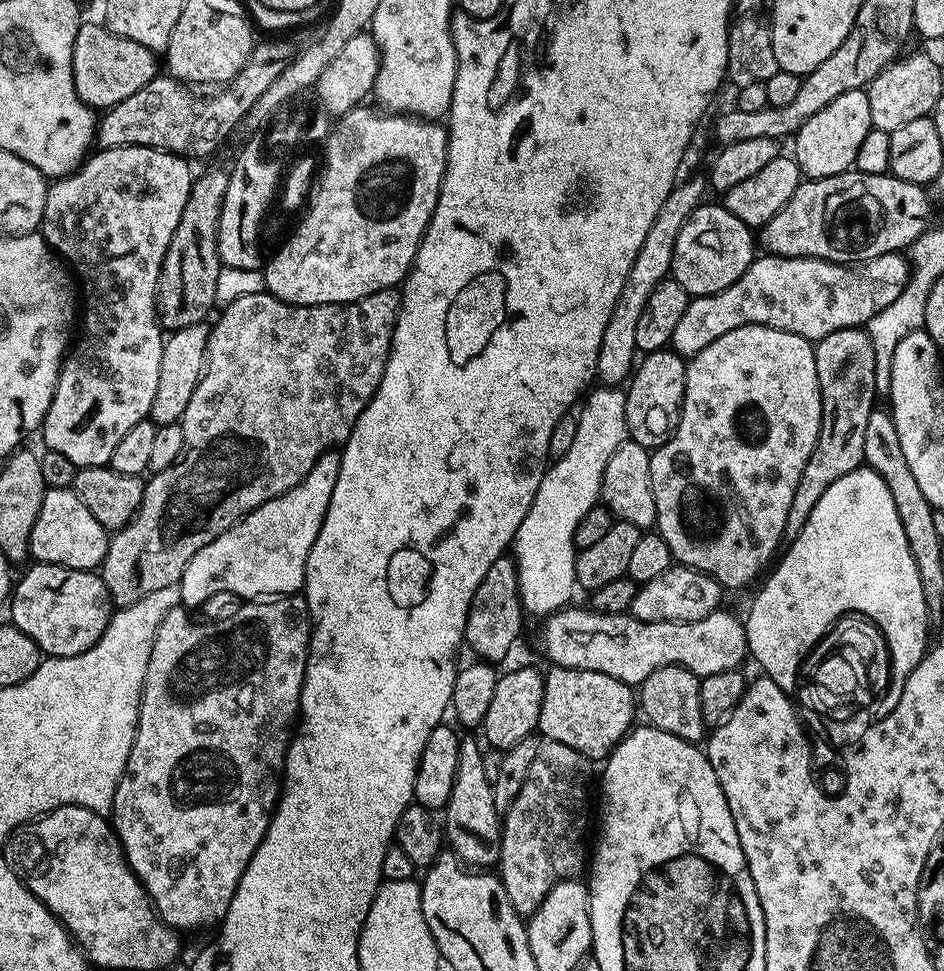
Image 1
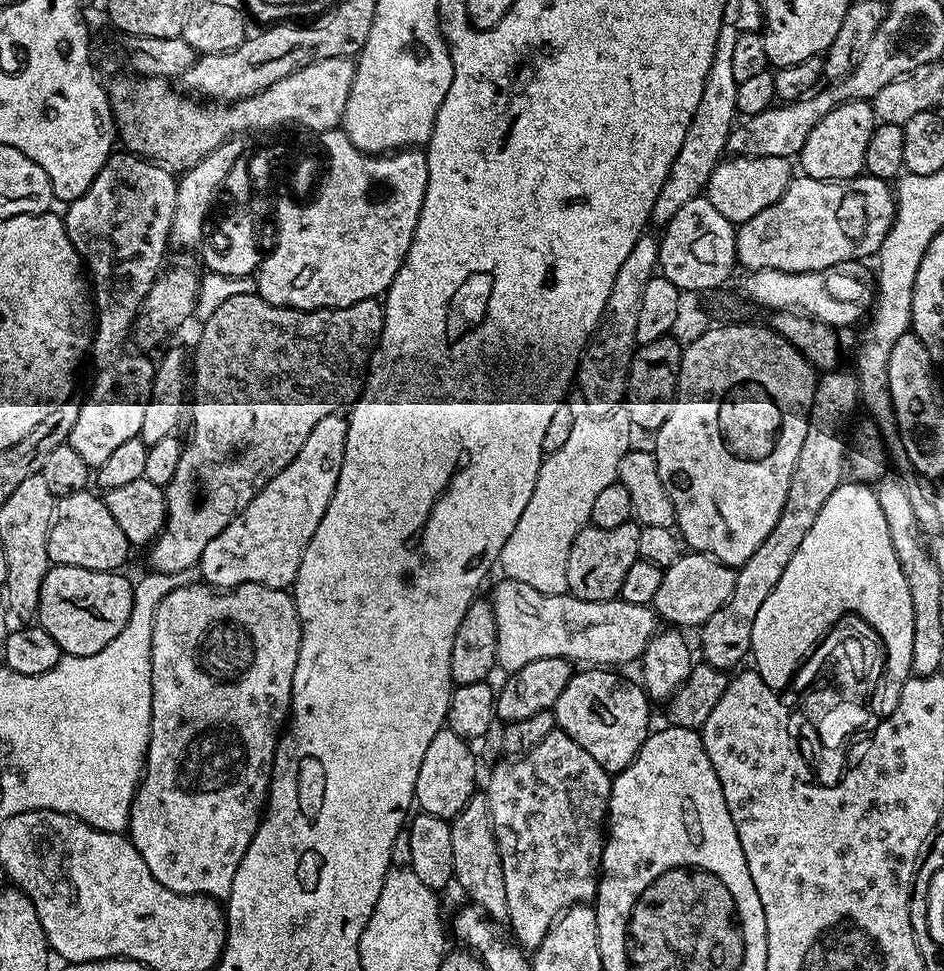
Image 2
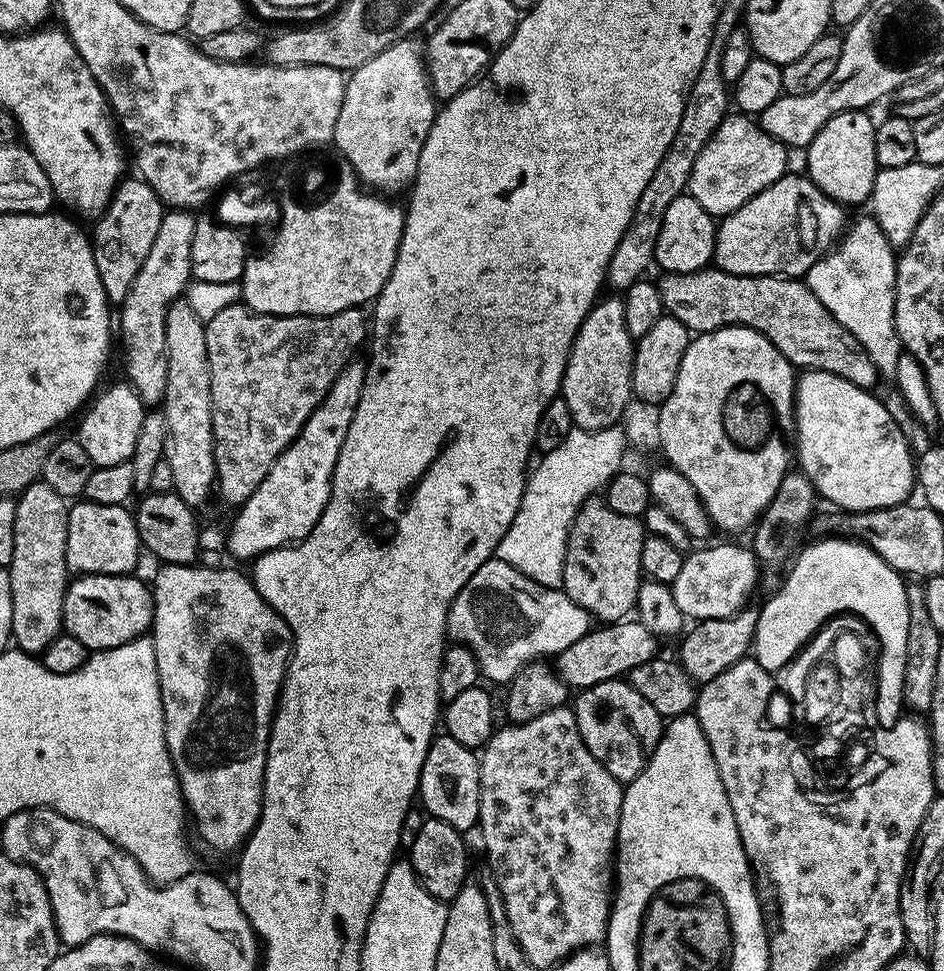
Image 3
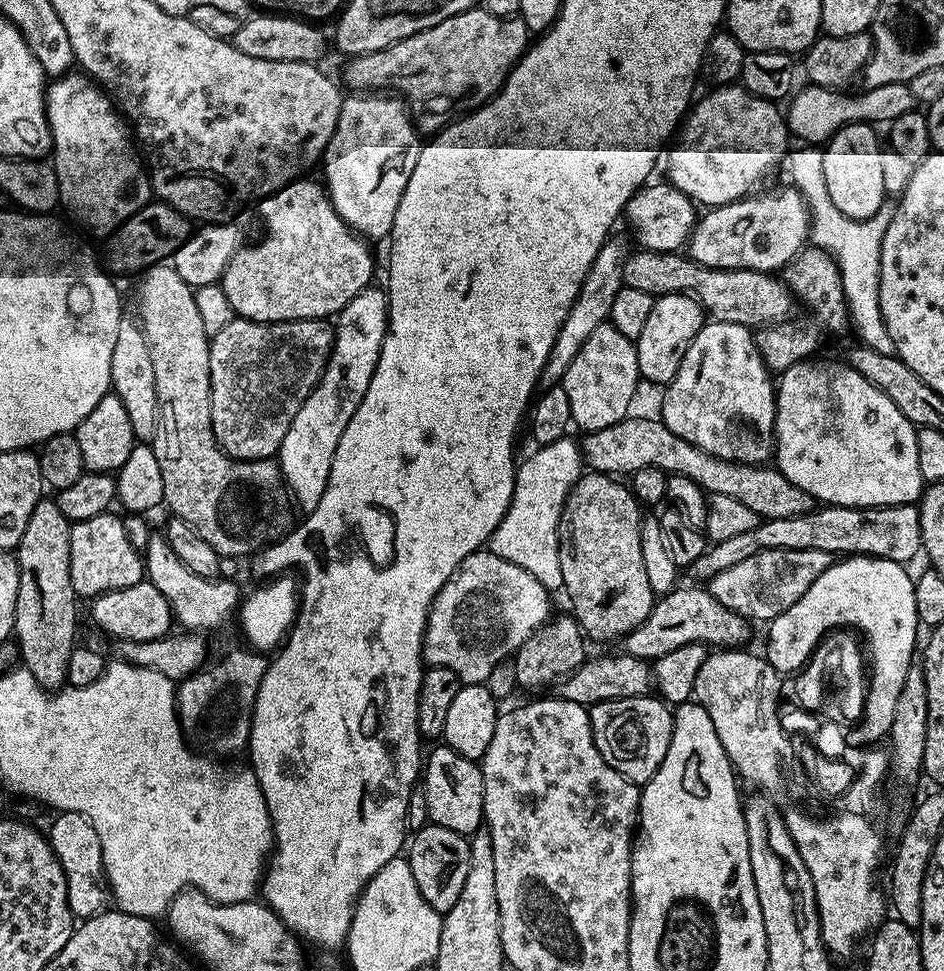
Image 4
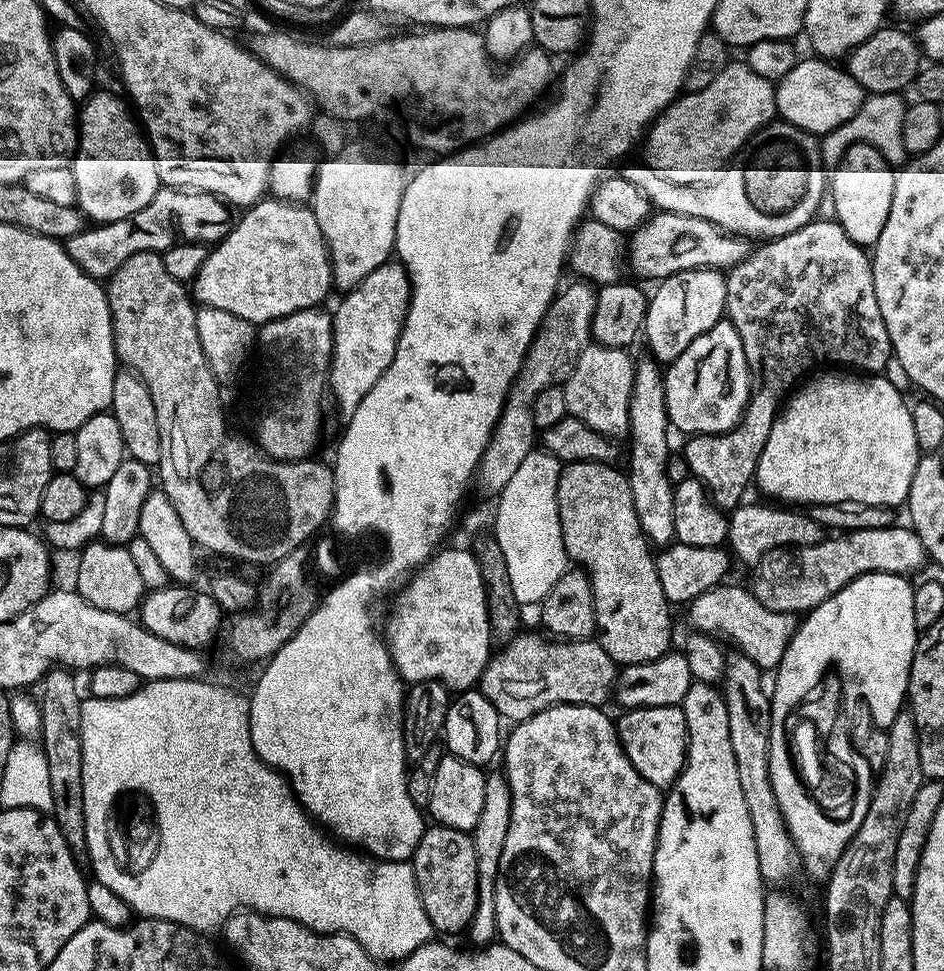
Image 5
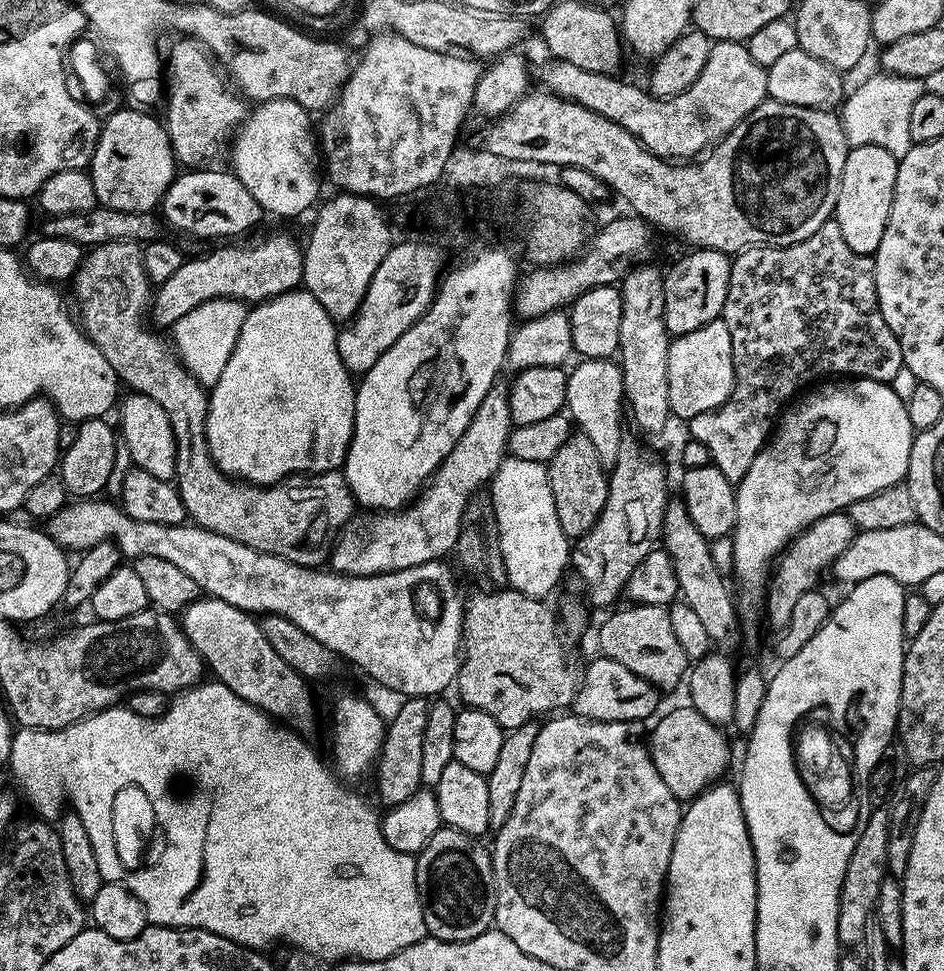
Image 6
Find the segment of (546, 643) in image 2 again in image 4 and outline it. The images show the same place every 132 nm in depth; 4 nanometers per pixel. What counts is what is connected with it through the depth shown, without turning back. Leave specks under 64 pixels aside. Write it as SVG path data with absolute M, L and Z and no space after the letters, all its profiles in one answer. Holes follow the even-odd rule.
M481 550L470 554L460 563L460 571L455 572L442 586L442 590L432 600L432 609L428 611L428 625L424 631L424 662L428 666L446 666L458 674L464 684L483 684L491 681L492 671L511 657L544 624L548 623L553 611L549 589L526 574L522 566L498 558L491 550Z

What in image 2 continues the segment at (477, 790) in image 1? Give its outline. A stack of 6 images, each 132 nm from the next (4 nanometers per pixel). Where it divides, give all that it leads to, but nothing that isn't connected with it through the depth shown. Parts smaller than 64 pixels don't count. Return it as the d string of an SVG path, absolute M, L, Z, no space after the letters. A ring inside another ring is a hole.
M474 794L459 814L453 816L450 830L450 847L454 853L452 875L455 883L469 896L489 921L507 921L506 882L502 879L502 858L498 854L498 842L490 822L490 806L487 795Z

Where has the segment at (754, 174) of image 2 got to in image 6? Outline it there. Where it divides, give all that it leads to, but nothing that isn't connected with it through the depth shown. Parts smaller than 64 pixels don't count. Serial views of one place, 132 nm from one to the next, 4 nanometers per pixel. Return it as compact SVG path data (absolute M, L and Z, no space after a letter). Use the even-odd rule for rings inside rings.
M721 40L713 43L712 53L706 62L706 70L702 70L688 91L680 96L673 96L670 100L658 100L651 92L640 88L636 84L623 84L616 80L615 75L606 72L591 72L581 70L578 66L570 66L565 60L549 59L549 64L540 72L540 80L545 89L560 96L564 100L572 100L578 106L586 106L586 110L594 110L594 114L602 114L602 118L610 118L610 122L618 122L618 126L625 128L633 138L640 141L645 148L651 150L655 156L673 162L688 162L720 143L738 122L749 116L759 104L769 99L768 82L765 73L761 71L758 62L750 58L747 47L735 40ZM720 87L728 88L724 96L720 96ZM700 152L700 153L699 153Z

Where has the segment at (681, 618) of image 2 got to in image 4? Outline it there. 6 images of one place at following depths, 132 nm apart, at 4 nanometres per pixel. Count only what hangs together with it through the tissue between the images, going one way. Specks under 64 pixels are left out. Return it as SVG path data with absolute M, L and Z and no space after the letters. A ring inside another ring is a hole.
M762 550L758 554L750 554L750 558L742 558L730 566L730 570L722 570L707 581L708 592L722 606L734 610L749 621L764 620L770 622L778 614L790 610L810 586L834 562L833 553L826 550Z

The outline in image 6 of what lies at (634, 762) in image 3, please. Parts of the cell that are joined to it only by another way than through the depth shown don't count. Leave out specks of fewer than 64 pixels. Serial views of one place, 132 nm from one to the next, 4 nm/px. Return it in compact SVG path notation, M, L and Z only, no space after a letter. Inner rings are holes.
M691 706L676 708L662 716L650 728L650 735L646 740L648 752L654 766L658 766L658 774L662 774L662 782L670 786L670 794L674 794L674 798L681 802L687 802L695 796L701 796L723 777L720 775L727 770L732 752L728 749L727 738L724 737L725 729L702 718L702 714L698 714L698 710Z

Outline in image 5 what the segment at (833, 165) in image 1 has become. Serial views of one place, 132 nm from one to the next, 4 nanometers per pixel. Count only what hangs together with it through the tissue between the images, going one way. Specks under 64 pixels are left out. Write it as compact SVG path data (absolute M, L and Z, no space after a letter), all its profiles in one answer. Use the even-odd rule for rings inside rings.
M854 144L845 152L840 164L830 172L830 193L833 196L834 219L850 234L854 243L861 246L875 245L882 226L886 226L886 214L890 214L890 202L894 198L896 172L887 164L882 154L869 144Z

